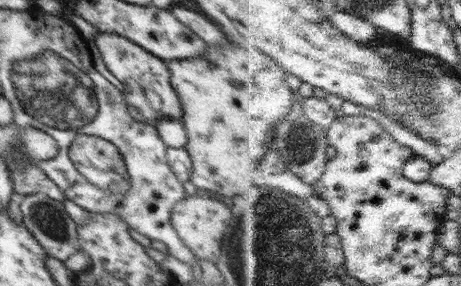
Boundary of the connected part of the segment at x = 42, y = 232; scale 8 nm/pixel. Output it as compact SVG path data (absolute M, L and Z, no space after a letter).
M44 193L29 194L20 202L20 208L23 224L49 256L64 262L67 258L78 252L77 224L66 212L62 201L54 200Z

